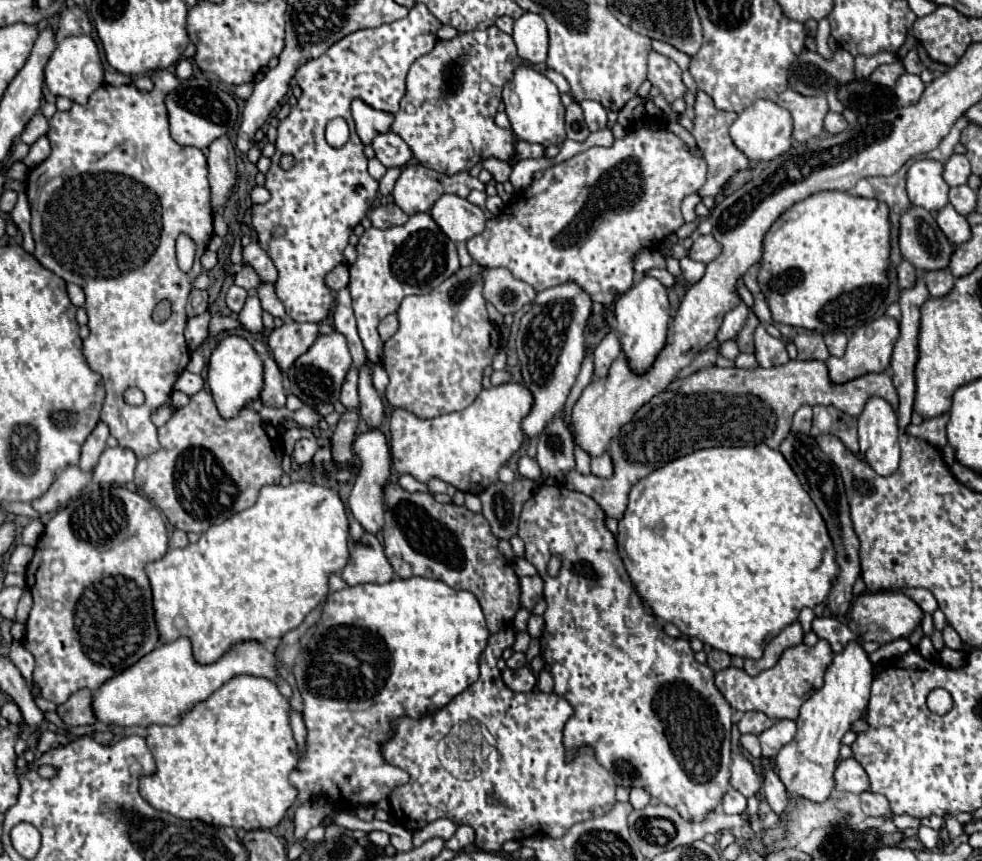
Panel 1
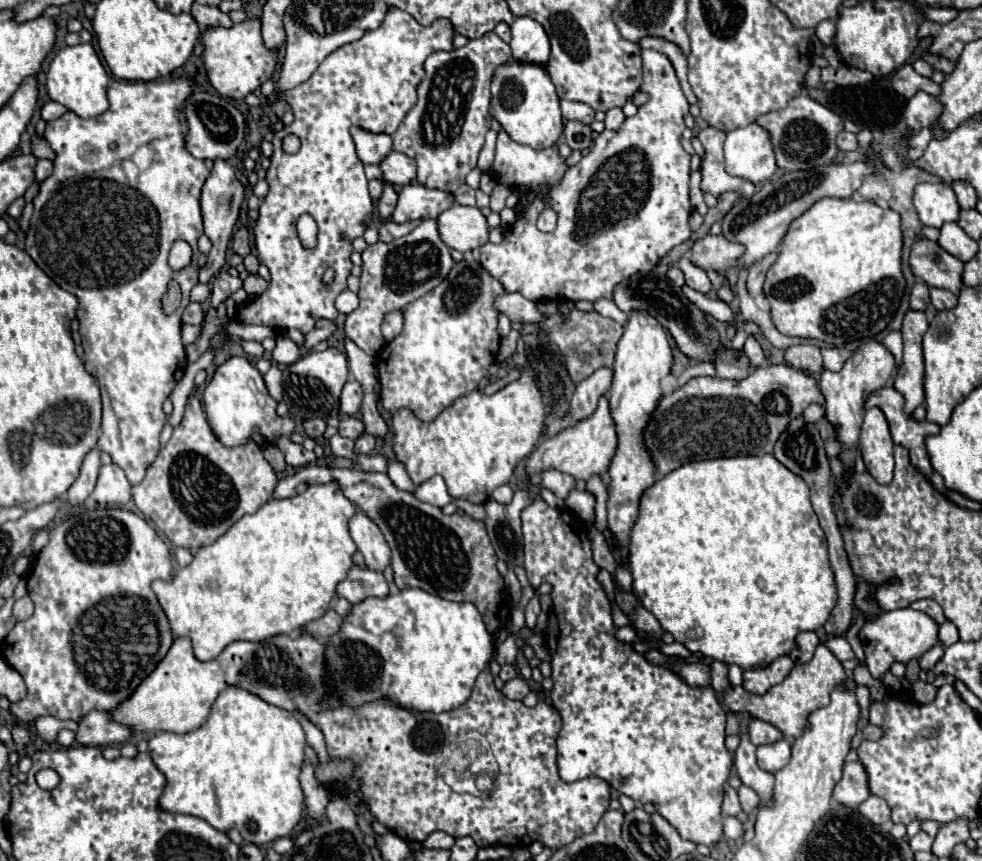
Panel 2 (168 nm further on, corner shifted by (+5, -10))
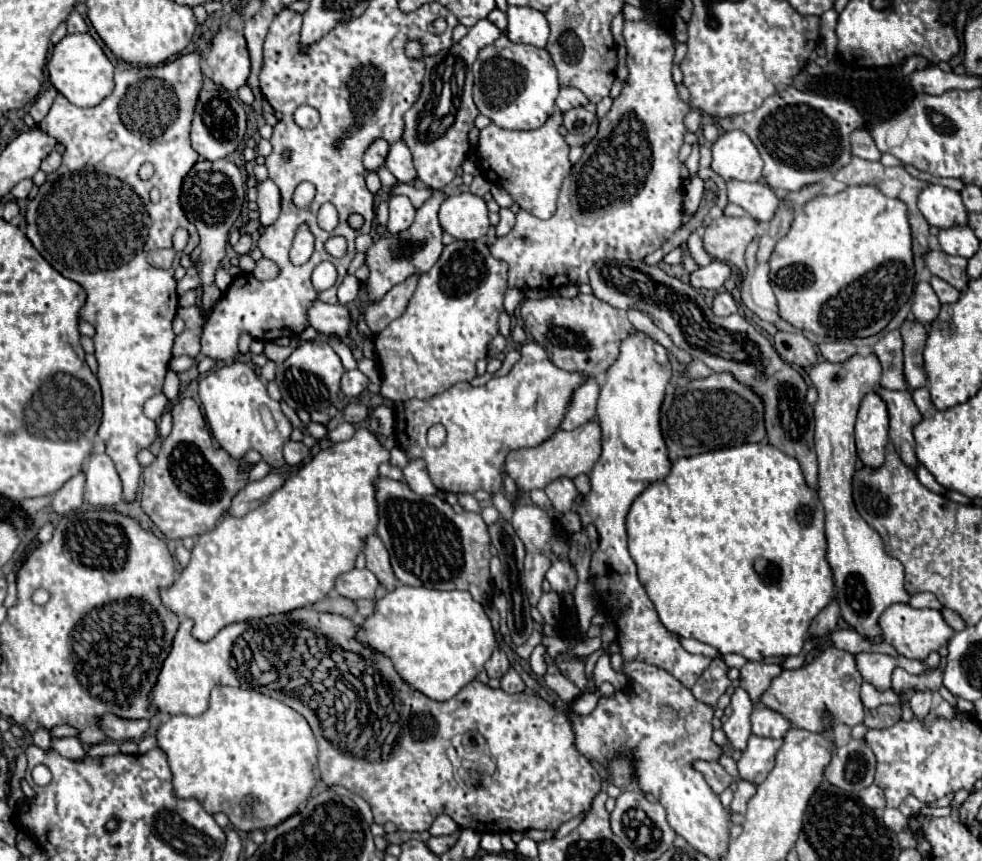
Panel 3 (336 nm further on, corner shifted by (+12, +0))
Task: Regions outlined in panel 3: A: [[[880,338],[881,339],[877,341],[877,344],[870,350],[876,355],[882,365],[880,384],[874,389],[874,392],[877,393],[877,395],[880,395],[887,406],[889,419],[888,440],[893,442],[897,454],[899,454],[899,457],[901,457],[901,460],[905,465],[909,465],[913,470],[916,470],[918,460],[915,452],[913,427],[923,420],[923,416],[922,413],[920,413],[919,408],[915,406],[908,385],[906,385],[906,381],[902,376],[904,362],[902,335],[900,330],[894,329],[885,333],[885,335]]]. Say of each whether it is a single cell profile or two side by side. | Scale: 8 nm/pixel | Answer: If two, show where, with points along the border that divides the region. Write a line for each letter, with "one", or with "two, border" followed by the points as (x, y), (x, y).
A: two, border (879, 385), (889, 389), (908, 389)

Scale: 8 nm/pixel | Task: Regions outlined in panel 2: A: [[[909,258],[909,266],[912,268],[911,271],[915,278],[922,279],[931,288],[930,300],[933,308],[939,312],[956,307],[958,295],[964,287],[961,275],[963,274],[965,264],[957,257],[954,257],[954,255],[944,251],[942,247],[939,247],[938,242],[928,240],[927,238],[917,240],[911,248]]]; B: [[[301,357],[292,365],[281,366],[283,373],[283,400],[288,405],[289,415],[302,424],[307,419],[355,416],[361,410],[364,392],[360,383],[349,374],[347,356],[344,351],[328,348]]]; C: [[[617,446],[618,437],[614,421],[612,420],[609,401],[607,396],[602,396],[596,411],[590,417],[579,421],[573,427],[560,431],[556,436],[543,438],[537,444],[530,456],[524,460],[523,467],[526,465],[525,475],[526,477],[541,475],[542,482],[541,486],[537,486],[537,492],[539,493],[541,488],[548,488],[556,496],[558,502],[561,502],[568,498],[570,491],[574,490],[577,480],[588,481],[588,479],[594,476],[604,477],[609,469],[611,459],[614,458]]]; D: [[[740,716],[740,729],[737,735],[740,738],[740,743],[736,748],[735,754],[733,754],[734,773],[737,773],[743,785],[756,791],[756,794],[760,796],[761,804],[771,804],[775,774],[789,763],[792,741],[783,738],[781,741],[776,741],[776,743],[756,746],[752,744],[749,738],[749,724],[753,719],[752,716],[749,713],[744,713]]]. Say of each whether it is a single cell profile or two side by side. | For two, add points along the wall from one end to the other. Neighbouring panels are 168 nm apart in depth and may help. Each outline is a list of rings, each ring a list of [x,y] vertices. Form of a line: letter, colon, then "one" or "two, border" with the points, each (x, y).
A: two, border (931, 288), (945, 288), (957, 296)
B: two, border (350, 377), (341, 388), (339, 396), (340, 414)
C: two, border (540, 474), (544, 470), (554, 468), (570, 474), (576, 480)
D: two, border (757, 746), (755, 750), (757, 764), (764, 770), (774, 774)

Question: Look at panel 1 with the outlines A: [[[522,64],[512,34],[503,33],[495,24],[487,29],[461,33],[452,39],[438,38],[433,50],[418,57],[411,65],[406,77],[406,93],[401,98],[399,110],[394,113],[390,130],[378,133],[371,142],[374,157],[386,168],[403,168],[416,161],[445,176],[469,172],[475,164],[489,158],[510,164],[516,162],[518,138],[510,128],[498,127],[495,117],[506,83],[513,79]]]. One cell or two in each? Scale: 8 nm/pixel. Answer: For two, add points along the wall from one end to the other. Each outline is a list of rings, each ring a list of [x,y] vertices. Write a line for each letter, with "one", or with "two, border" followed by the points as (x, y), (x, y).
A: two, border (390, 130), (408, 146), (413, 160)

